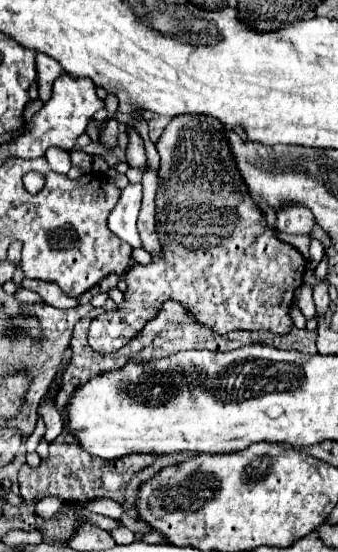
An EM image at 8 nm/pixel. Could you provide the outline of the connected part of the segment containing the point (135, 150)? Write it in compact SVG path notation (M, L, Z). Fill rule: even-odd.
M127 127L129 131L129 145L125 151L125 161L129 167L137 167L141 171L147 169L147 157L145 157L145 149L143 149L143 139L139 137L139 133L133 127Z

